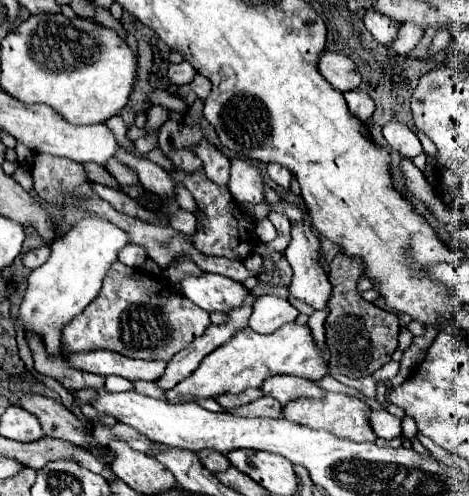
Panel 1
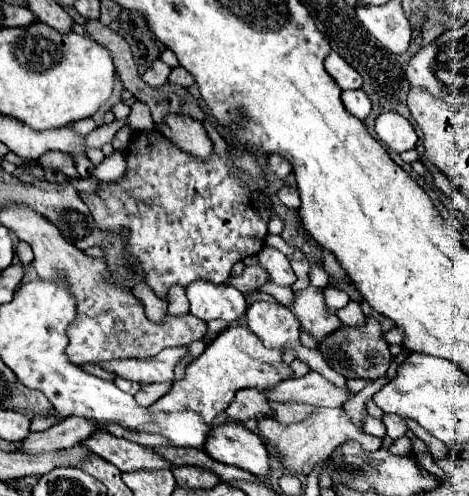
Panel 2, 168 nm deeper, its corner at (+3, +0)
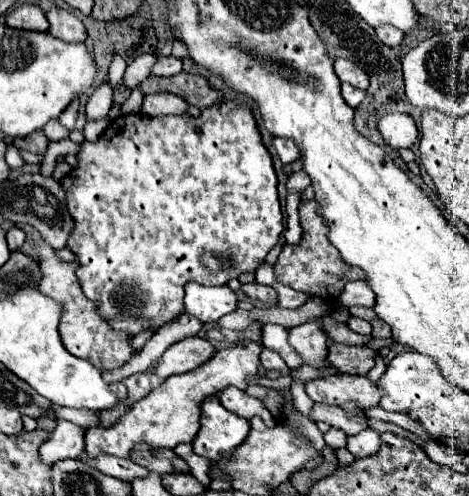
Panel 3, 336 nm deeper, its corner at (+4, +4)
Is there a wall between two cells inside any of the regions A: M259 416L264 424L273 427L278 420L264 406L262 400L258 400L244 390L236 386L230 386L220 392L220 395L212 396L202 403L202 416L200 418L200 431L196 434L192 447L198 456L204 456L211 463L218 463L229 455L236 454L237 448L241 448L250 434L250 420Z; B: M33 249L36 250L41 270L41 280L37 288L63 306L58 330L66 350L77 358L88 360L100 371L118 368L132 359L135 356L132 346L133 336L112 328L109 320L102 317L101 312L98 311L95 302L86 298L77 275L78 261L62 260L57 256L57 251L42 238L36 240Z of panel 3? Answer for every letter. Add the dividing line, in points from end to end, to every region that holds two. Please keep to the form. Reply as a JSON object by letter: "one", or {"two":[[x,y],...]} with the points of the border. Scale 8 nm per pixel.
{"A":{"two":[[217,396],[217,399],[225,407],[248,421]]},"B":"one"}

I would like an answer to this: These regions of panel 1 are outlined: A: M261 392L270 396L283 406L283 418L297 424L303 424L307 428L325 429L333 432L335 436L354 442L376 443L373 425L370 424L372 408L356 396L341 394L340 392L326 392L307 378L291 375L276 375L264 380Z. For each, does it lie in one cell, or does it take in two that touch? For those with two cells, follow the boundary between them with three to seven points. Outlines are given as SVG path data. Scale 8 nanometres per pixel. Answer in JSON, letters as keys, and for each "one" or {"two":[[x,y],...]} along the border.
{"A":{"two":[[325,391],[320,397],[316,398],[309,396],[297,397],[290,400],[283,407]]}}

